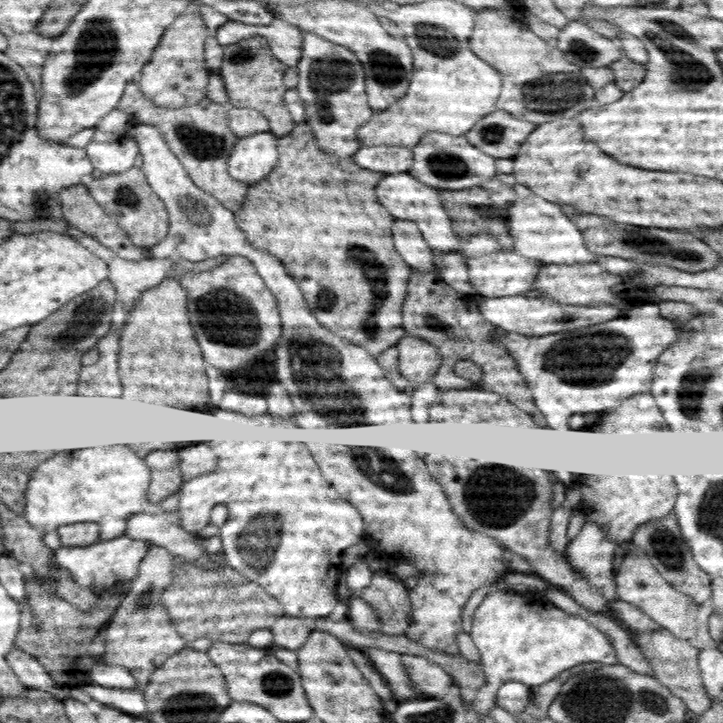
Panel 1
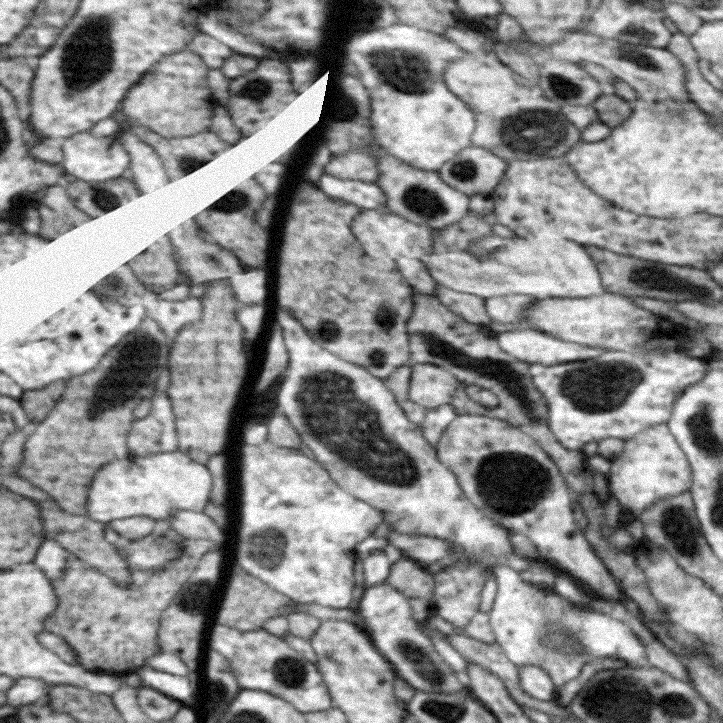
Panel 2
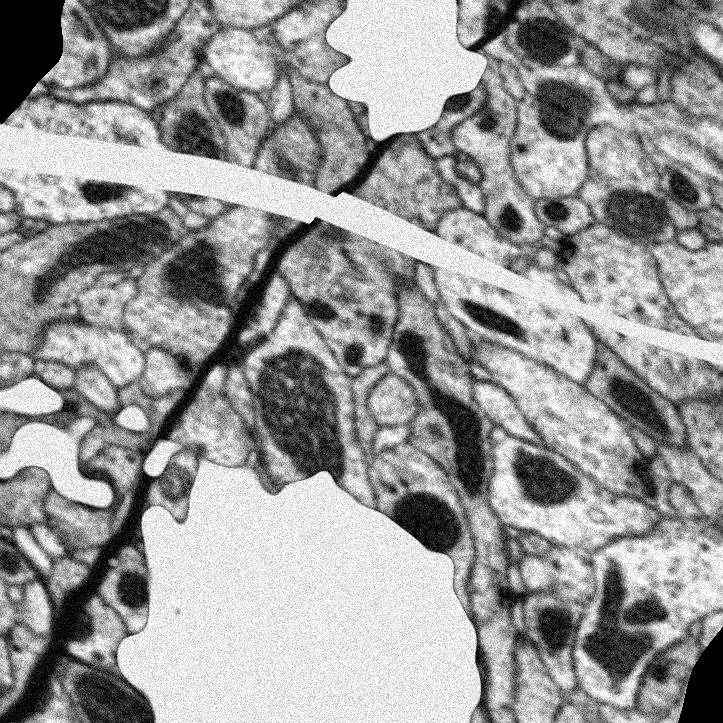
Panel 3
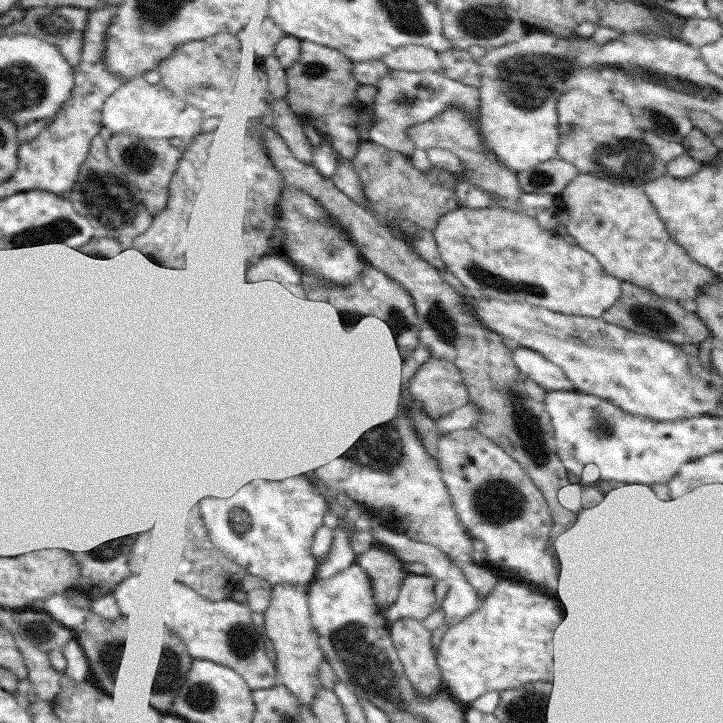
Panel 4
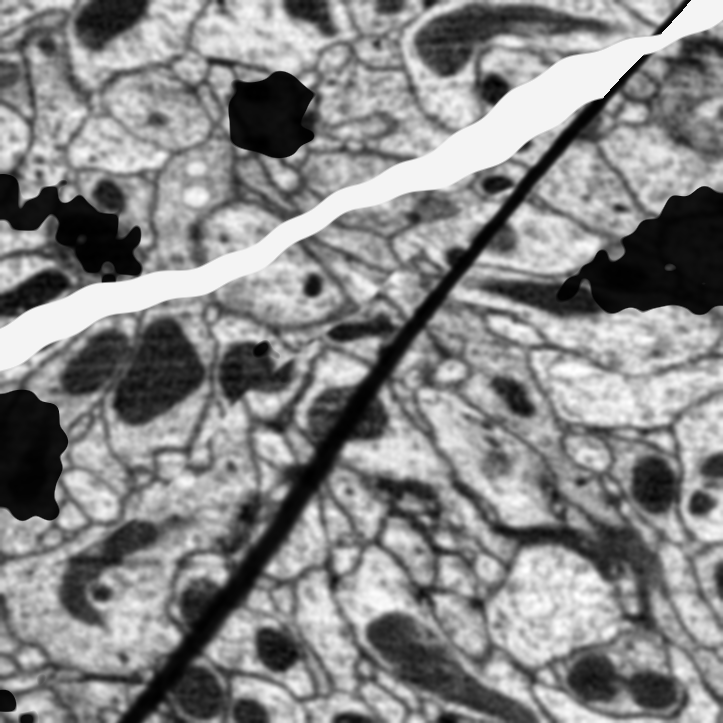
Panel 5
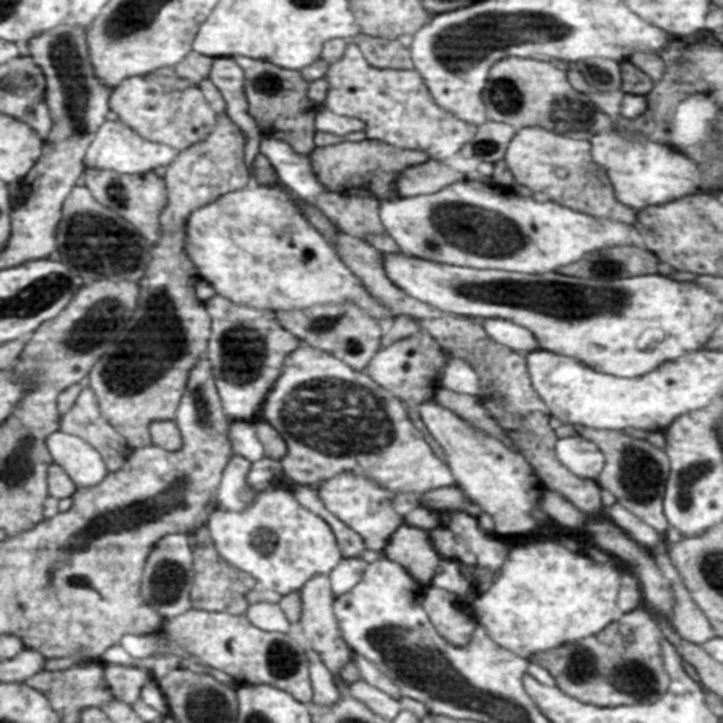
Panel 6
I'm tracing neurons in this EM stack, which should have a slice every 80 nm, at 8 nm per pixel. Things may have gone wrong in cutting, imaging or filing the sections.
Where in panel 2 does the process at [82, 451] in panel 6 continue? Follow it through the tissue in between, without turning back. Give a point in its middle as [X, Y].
[193, 525]

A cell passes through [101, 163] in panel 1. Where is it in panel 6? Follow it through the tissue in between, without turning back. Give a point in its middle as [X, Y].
[118, 148]

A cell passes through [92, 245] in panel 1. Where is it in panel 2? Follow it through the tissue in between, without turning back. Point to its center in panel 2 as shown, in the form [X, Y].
[171, 317]

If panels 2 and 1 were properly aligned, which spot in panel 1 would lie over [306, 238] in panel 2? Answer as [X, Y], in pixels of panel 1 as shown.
[338, 200]

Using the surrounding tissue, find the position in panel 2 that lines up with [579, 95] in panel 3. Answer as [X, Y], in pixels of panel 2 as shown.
[420, 48]

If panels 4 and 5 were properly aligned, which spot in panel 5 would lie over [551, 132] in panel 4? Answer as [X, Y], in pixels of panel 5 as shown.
[476, 94]

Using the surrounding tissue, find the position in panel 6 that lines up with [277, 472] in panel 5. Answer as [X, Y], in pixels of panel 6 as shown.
[244, 460]

